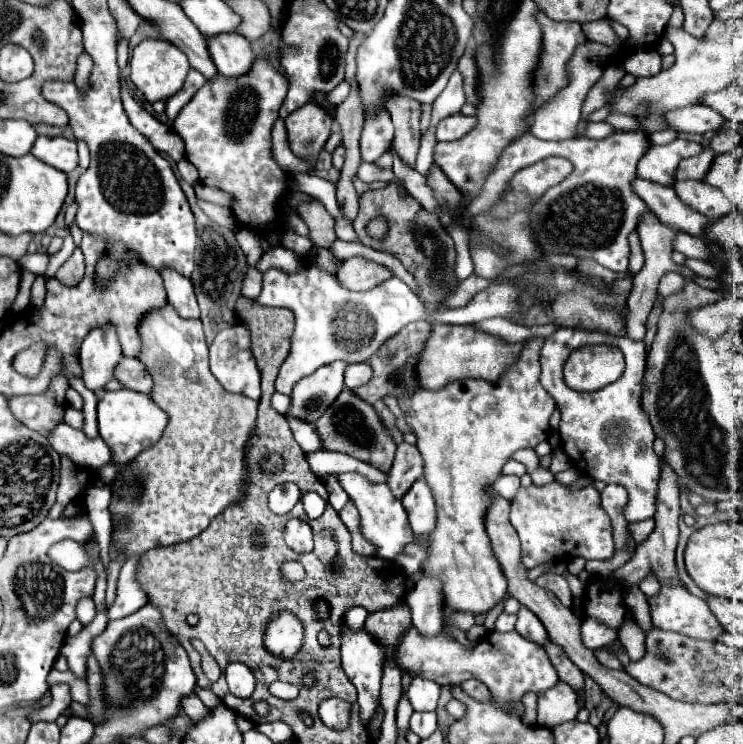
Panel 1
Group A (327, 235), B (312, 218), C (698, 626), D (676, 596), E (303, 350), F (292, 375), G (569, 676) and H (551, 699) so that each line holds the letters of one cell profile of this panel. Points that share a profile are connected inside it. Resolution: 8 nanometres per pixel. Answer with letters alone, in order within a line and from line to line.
A B
C D
E F
G
H

